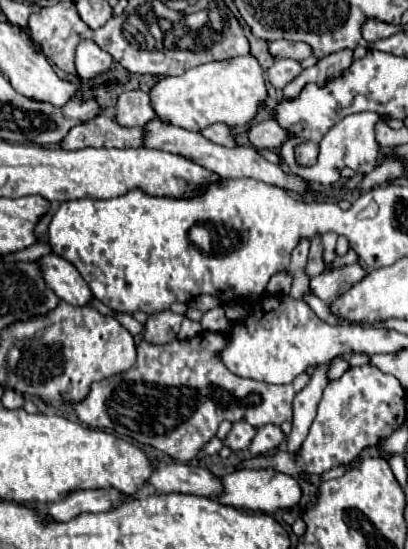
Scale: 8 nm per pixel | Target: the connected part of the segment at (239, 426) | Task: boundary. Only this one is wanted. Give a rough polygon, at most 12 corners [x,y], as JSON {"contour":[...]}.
{"contour":[[239,420],[227,434],[225,446],[247,450],[255,428]]}

